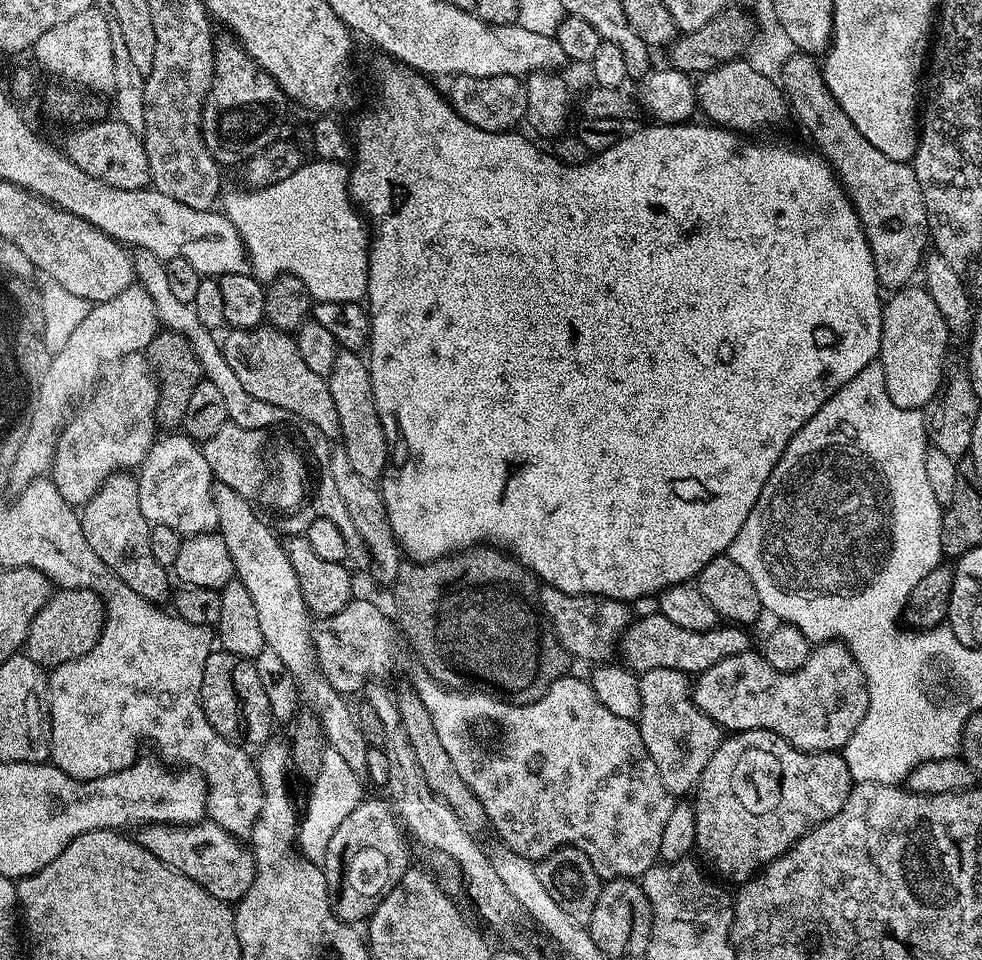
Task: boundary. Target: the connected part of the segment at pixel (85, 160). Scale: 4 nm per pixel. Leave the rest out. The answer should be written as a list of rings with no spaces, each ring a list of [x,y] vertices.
[[[101,118],[91,124],[73,127],[69,132],[72,133],[62,143],[62,151],[78,170],[86,170],[90,178],[98,178],[98,182],[106,182],[106,186],[118,186],[118,190],[142,190],[151,185],[150,162],[146,158],[141,133],[130,130],[130,126],[115,118]]]

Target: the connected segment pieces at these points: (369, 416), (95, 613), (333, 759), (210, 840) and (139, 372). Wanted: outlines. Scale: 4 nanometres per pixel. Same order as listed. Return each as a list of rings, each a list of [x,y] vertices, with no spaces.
[[[340,350],[334,358],[334,370],[326,378],[330,398],[334,398],[334,410],[338,410],[339,439],[350,458],[350,466],[362,474],[362,478],[379,481],[390,463],[388,439],[374,402],[374,386],[370,382],[368,361],[359,351]]]
[[[84,589],[57,591],[48,599],[46,606],[38,610],[34,622],[30,622],[26,654],[45,670],[82,658],[94,650],[104,629],[104,618],[104,602],[98,593]]]
[[[328,750],[322,760],[322,770],[319,771],[318,778],[310,784],[312,793],[308,796],[308,806],[305,810],[303,807],[296,833],[297,845],[307,860],[323,865],[330,838],[334,838],[338,826],[342,826],[342,821],[365,799],[366,792],[360,784],[363,784],[361,777],[350,770],[342,754]]]
[[[211,820],[192,825],[149,824],[143,825],[148,842],[145,848],[166,862],[172,869],[186,874],[191,881],[198,882],[214,898],[225,902],[238,902],[250,890],[256,877],[256,863],[245,841],[233,836]]]
[[[130,354],[120,361],[118,371],[105,392],[97,391],[87,401],[92,416],[77,411],[64,425],[56,443],[50,479],[58,486],[58,494],[73,506],[88,504],[115,472],[139,469],[158,439],[156,407],[160,385],[147,355]]]

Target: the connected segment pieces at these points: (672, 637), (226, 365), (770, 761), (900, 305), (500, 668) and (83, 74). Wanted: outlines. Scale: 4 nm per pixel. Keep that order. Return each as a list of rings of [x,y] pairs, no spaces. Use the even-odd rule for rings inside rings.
[[[661,614],[633,619],[618,645],[618,656],[625,668],[633,672],[649,672],[659,668],[669,668],[689,674],[699,674],[710,670],[722,658],[749,651],[748,636],[740,626],[717,626],[705,632],[686,630],[674,625]]]
[[[140,250],[133,255],[132,265],[136,271],[135,283],[144,288],[146,294],[150,294],[150,298],[154,298],[156,317],[160,320],[161,325],[167,331],[182,334],[182,338],[186,338],[190,342],[190,346],[200,363],[203,379],[214,382],[214,385],[218,386],[222,398],[225,399],[228,419],[231,423],[240,425],[244,429],[258,429],[264,432],[273,422],[280,422],[280,420],[288,418],[286,410],[283,410],[280,406],[271,406],[270,403],[255,398],[252,394],[246,392],[246,386],[242,386],[238,374],[234,374],[234,370],[230,370],[230,362],[226,362],[221,341],[219,339],[215,340],[212,337],[215,335],[209,329],[204,328],[202,322],[198,322],[198,314],[194,314],[191,304],[183,304],[178,302],[177,298],[174,298],[173,291],[170,290],[167,270],[158,257]]]
[[[746,730],[729,735],[721,739],[718,750],[714,750],[710,762],[706,762],[706,770],[702,770],[694,789],[695,851],[704,855],[703,863],[713,873],[721,872],[735,882],[750,880],[823,820],[834,818],[838,810],[842,810],[853,783],[850,770],[839,751],[803,752],[778,734],[766,730]]]
[[[923,286],[902,288],[889,296],[892,297],[889,300],[887,297],[884,304],[878,357],[886,382],[886,394],[894,406],[922,410],[935,398],[944,377],[944,362],[949,355],[948,323],[946,318],[942,318],[942,310],[938,310],[938,302],[930,298]]]
[[[495,546],[466,548],[437,560],[401,563],[391,588],[396,603],[394,620],[407,647],[409,644],[416,651],[421,666],[428,671],[425,673],[445,688],[479,686],[488,690],[493,687],[491,684],[505,684],[512,688],[513,697],[532,698],[541,696],[558,678],[569,675],[568,651],[560,644],[543,611],[512,593],[535,593],[536,577],[515,556]]]
[[[93,6],[74,14],[67,22],[58,22],[58,26],[46,30],[42,38],[30,49],[36,55],[35,67],[49,72],[49,77],[73,86],[88,89],[89,92],[111,93],[114,86],[114,54],[110,50],[109,17]]]

